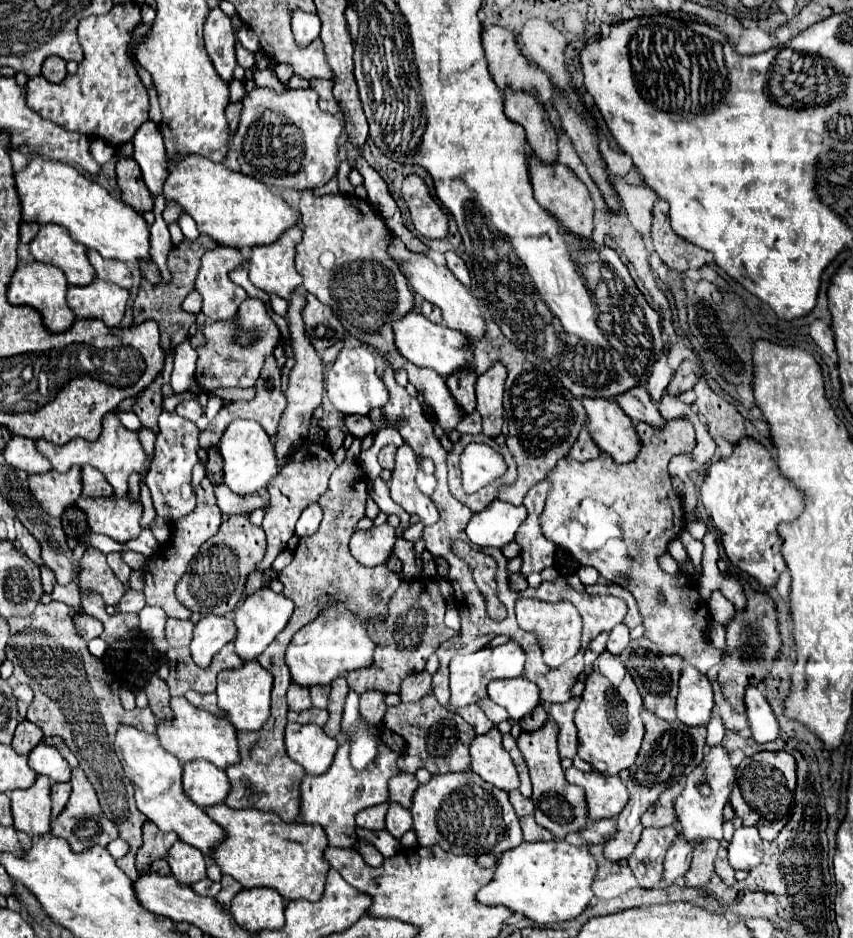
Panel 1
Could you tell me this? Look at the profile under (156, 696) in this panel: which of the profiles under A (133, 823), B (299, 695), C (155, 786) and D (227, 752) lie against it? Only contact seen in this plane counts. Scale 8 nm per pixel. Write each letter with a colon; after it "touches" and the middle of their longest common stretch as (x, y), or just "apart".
A: touches (152, 711)
B: apart
C: apart
D: touches (171, 712)

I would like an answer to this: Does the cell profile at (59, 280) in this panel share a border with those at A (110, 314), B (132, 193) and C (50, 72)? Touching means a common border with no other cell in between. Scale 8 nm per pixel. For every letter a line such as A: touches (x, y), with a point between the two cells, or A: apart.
A: touches (68, 304)
B: apart
C: apart

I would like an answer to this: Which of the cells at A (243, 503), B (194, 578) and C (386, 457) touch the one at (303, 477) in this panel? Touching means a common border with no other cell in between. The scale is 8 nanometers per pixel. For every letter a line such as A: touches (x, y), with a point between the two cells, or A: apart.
A: touches (268, 500)
B: touches (265, 547)
C: apart

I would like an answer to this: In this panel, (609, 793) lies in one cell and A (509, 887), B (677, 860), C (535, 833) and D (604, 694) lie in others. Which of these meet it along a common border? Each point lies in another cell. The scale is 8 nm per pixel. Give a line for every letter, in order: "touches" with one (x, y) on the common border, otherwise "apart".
A: apart
B: apart
C: apart
D: touches (605, 774)

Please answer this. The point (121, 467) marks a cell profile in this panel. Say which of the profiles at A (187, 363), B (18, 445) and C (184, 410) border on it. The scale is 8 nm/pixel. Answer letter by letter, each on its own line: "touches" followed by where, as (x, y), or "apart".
A: apart
B: touches (43, 455)
C: apart

